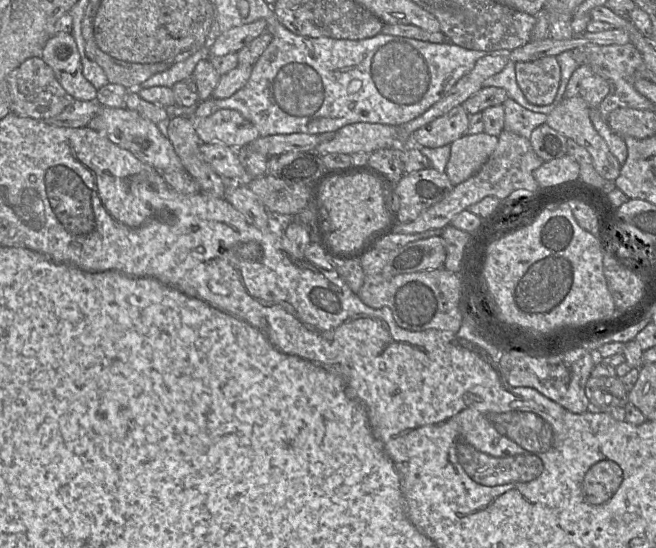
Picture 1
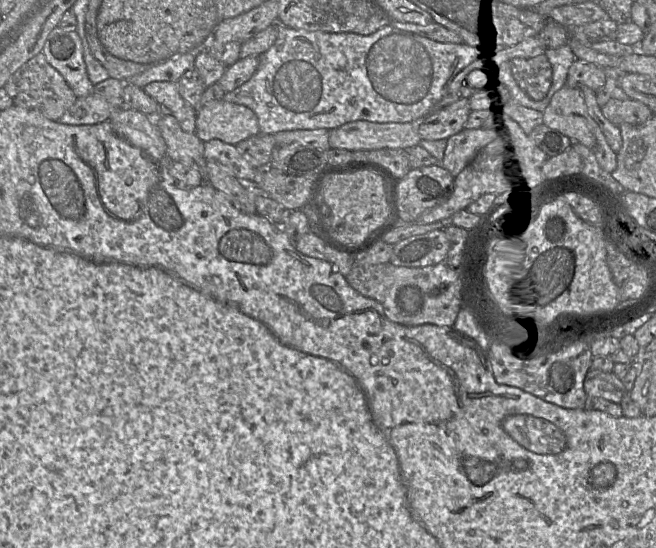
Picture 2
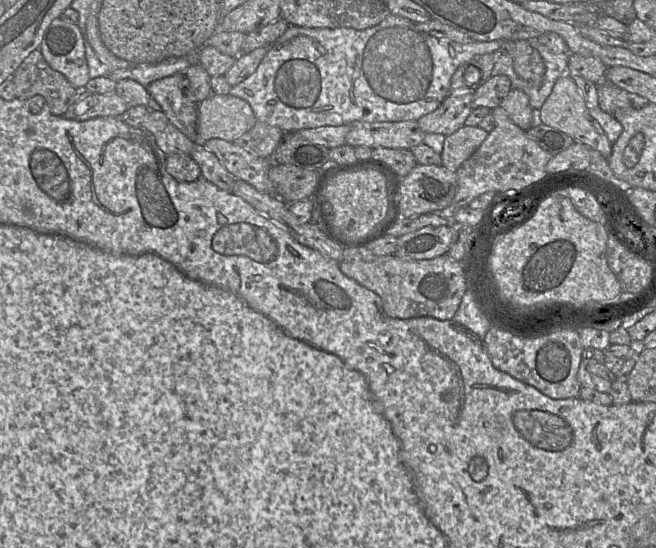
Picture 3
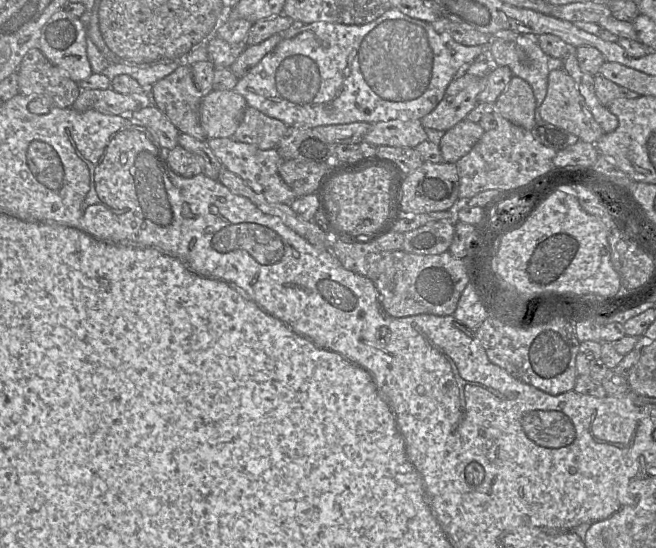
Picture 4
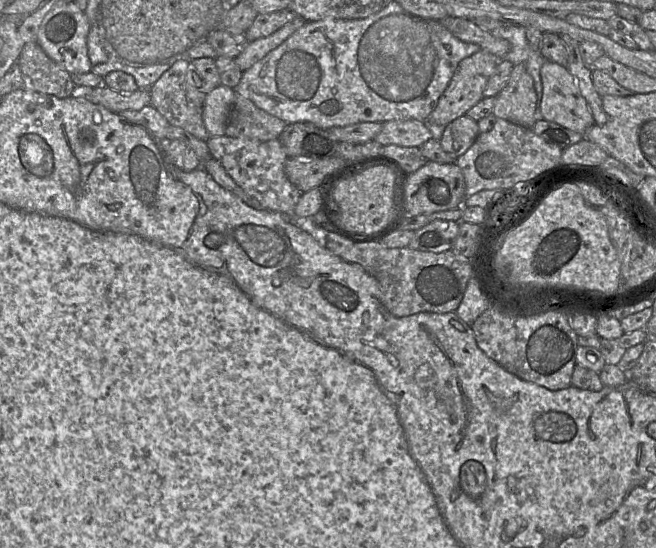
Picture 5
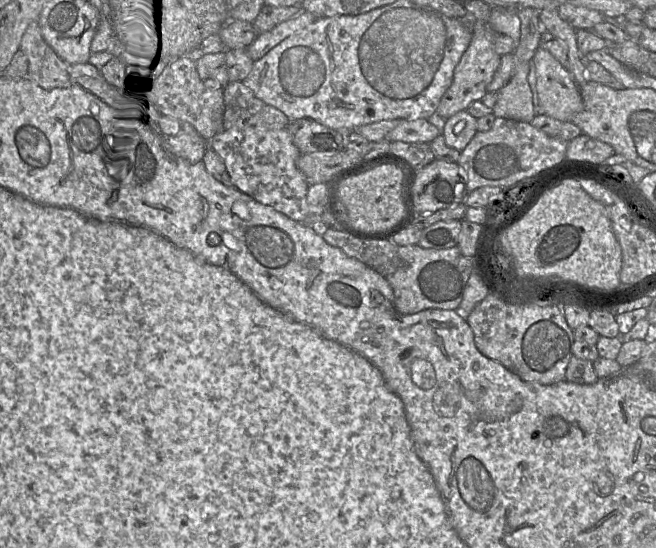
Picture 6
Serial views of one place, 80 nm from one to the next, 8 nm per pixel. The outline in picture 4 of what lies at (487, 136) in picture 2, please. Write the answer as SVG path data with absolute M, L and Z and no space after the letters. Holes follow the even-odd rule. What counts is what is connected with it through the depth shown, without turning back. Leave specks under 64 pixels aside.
M467 119L447 130L439 144L444 162L456 164L470 152L484 132L479 123L473 123Z

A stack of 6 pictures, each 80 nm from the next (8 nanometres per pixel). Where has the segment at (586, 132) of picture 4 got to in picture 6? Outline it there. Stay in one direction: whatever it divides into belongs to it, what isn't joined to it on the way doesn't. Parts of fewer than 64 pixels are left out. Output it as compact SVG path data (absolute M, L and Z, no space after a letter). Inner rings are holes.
M542 47L537 49L533 64L544 114L560 121L572 122L572 118L584 109L584 103L571 73Z

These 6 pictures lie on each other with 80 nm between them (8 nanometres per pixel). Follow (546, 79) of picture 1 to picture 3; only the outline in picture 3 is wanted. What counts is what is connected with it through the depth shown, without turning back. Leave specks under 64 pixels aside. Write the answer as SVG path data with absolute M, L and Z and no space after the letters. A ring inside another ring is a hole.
M503 41L501 53L512 57L514 70L520 78L534 84L543 82L546 66L534 41Z

